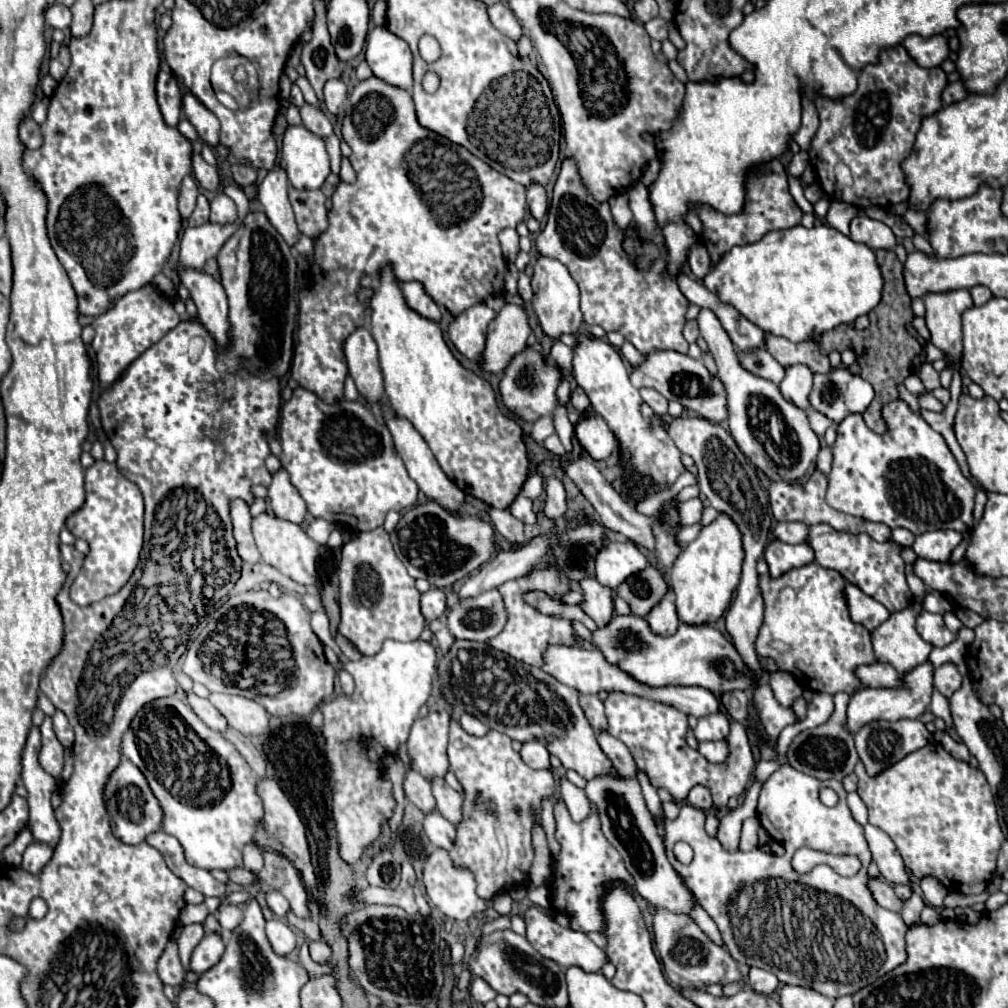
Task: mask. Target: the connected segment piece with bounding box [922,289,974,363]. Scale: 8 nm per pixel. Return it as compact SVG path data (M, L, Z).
M954 289L946 293L926 293L926 325L932 335L932 343L946 351L948 361L962 353L962 321L960 313L972 307L972 295L968 289Z

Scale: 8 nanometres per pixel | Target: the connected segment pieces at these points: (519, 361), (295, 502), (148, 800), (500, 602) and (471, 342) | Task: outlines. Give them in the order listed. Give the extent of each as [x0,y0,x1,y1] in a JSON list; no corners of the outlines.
[[498,347,574,451],[268,469,306,523],[104,759,164,845],[448,589,508,641],[448,305,496,361]]

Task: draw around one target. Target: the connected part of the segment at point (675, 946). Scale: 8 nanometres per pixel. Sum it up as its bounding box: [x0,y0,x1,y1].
[654,907,744,989]

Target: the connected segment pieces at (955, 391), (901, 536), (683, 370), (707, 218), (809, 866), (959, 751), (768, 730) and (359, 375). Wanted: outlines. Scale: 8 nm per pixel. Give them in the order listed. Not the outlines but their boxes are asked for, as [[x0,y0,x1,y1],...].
[[922,360,972,479],[892,527,914,547],[630,351,728,423],[698,159,800,263],[794,849,832,873],[933,731,971,762],[754,681,798,745],[344,327,384,401]]

